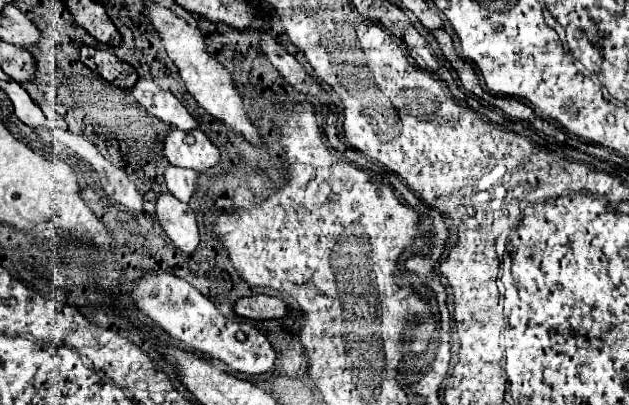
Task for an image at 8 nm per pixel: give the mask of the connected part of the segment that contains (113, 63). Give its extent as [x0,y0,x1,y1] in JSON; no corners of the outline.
[79,47,137,89]

